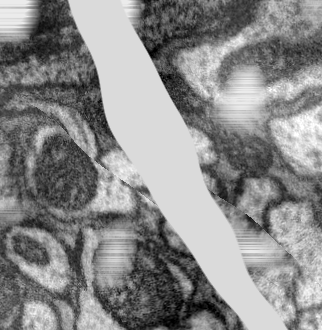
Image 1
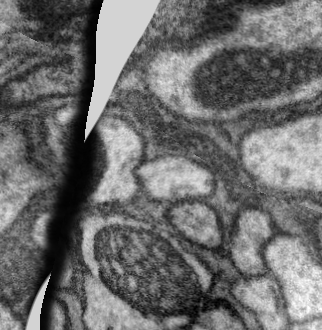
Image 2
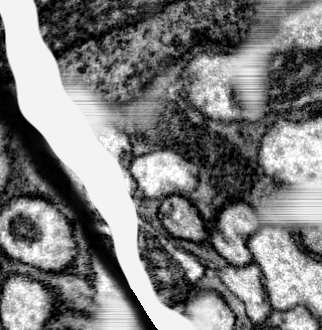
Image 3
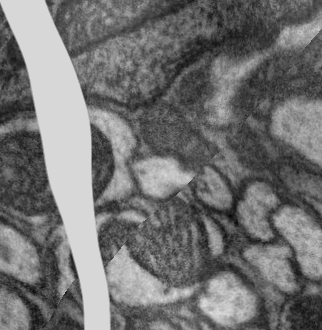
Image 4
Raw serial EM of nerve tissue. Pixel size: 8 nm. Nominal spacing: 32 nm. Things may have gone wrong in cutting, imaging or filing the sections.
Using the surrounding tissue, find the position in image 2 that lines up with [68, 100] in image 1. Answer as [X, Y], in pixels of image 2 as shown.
[112, 115]

